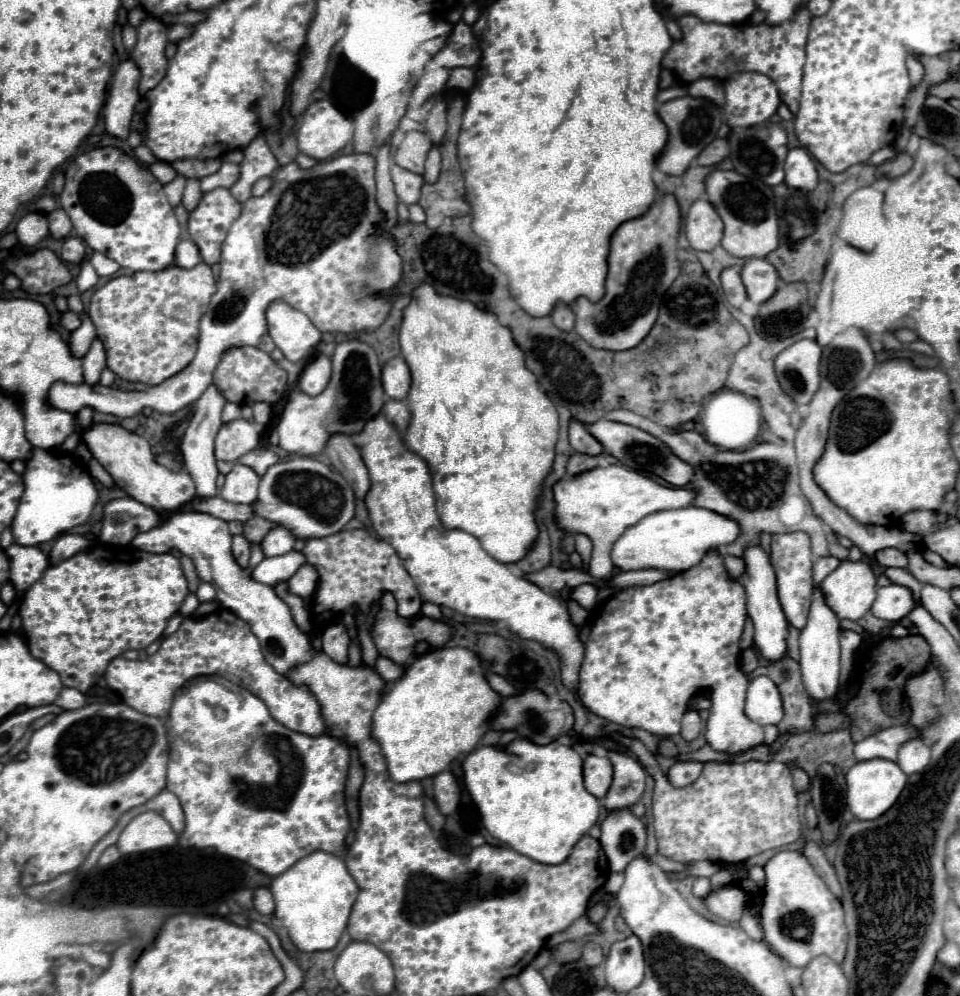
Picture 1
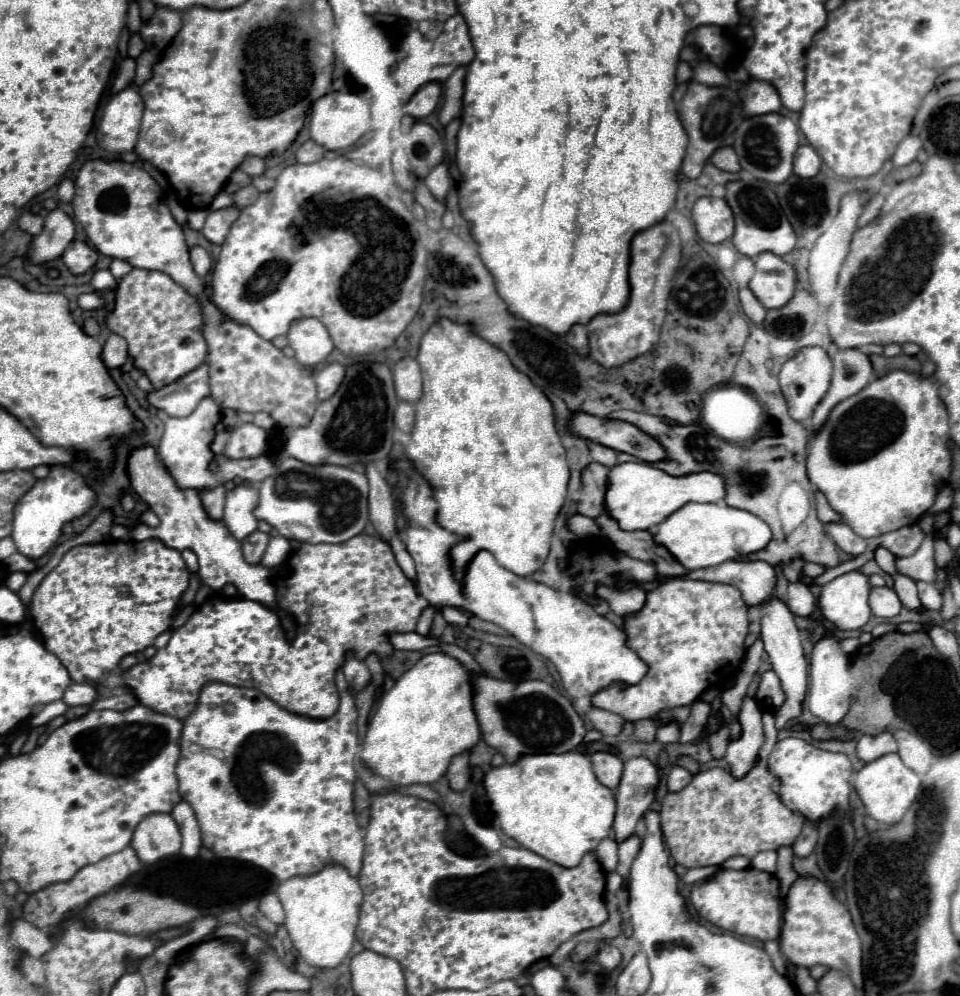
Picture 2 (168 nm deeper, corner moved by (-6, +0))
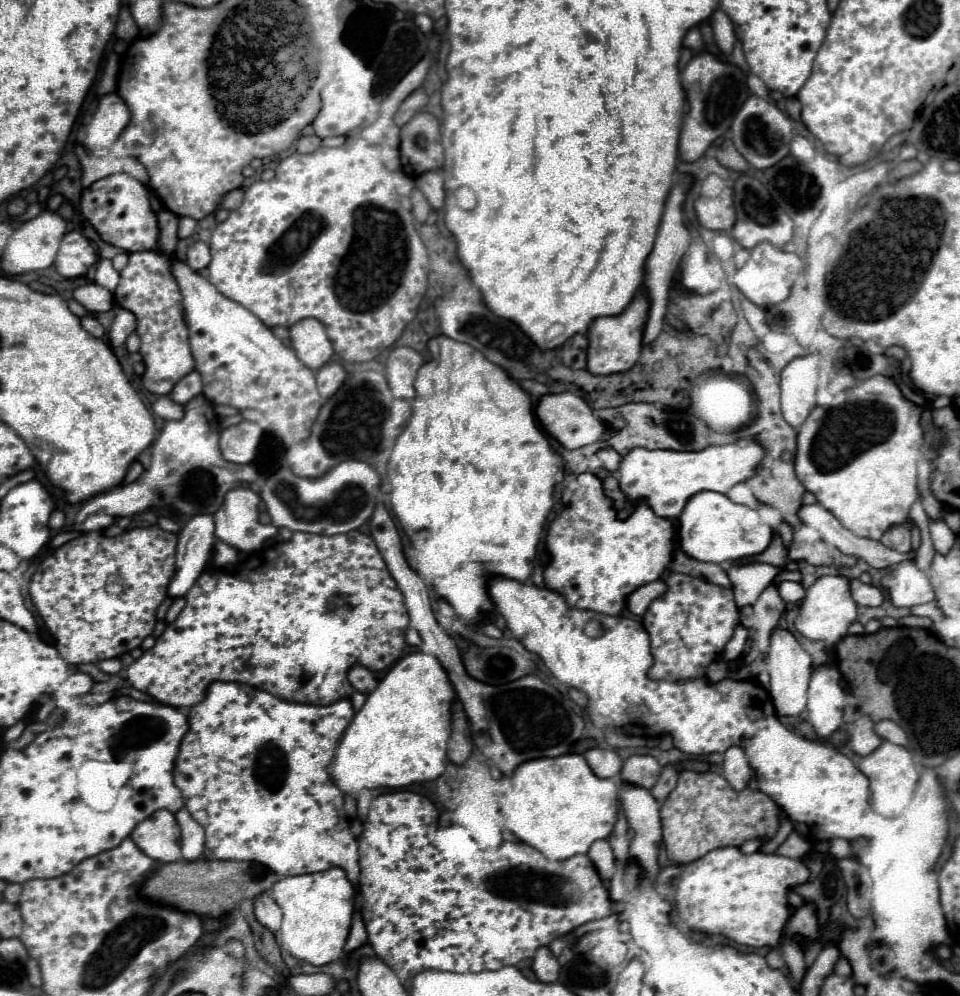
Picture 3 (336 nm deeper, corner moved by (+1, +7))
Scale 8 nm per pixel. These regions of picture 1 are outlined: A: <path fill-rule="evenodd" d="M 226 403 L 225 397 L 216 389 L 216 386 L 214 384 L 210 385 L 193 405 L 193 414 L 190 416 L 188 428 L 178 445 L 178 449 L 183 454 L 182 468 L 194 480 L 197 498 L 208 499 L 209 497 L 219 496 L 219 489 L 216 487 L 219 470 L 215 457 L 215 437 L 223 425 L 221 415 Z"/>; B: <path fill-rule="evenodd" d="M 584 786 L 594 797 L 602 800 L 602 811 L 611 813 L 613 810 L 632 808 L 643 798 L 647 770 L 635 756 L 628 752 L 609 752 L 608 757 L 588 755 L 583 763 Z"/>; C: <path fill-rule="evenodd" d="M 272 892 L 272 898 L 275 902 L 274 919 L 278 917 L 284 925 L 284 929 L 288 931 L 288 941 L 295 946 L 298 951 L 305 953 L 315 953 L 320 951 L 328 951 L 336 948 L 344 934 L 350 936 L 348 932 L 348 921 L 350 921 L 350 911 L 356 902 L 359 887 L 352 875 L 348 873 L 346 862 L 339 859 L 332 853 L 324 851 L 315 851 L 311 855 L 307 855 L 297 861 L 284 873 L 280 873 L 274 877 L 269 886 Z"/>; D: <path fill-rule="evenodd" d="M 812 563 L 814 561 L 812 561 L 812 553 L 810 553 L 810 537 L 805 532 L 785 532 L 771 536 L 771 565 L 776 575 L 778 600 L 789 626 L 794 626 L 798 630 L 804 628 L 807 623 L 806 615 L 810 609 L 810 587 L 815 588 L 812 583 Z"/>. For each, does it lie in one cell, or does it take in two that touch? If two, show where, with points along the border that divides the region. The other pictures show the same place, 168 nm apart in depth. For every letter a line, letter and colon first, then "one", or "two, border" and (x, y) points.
A: one
B: two, border (608, 757), (612, 766), (612, 780), (602, 800)
C: one
D: one

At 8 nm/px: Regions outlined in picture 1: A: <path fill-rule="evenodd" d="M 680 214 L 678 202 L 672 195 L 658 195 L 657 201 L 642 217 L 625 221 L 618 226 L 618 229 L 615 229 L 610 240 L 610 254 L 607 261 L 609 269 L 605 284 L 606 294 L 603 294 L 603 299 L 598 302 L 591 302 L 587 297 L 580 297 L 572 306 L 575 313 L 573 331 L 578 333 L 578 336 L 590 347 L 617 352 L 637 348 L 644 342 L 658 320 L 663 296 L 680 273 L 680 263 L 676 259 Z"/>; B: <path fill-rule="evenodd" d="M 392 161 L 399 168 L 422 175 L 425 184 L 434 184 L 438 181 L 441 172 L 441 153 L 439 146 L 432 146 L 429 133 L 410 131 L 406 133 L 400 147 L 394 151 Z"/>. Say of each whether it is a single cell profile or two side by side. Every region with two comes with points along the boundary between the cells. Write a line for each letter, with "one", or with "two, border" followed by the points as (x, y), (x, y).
A: one
B: two, border (433, 146), (426, 153), (424, 173)

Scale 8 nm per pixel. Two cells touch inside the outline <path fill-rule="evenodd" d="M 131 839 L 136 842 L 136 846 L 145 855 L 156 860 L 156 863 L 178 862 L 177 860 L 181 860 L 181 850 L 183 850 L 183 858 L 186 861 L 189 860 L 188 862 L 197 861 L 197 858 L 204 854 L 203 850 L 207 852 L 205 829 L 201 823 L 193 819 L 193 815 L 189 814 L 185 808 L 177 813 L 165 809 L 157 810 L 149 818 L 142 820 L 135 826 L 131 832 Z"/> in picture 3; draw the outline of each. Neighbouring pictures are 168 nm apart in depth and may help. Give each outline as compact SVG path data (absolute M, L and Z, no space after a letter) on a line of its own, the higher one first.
M185 808L175 813L178 826L181 831L181 850L183 850L183 858L188 862L197 861L203 850L206 849L205 829L201 823L193 819L193 815L189 814Z
M161 809L135 826L131 839L156 863L181 860L181 831L175 813Z

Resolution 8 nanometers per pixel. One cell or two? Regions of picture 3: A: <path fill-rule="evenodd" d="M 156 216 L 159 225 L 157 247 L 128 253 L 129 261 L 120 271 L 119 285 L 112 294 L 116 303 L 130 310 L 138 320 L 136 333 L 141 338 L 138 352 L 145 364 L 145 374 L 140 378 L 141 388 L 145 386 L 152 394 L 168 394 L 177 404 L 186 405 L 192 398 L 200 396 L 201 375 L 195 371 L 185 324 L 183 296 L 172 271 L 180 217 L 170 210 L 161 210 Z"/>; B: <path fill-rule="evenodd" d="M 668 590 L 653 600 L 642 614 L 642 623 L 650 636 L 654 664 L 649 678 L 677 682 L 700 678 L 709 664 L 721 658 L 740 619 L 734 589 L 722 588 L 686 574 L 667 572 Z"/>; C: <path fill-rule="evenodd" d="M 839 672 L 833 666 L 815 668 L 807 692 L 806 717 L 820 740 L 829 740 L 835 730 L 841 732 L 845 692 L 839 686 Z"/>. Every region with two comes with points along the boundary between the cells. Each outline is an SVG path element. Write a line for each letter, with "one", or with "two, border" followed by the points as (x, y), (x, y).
A: two, border (194, 371), (187, 373), (168, 394)
B: one
C: one

